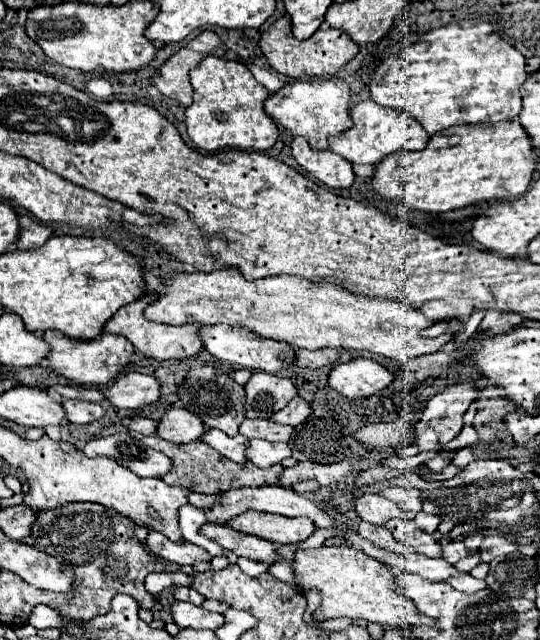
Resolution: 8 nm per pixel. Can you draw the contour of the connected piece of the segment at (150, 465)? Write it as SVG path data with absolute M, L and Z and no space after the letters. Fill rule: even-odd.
M119 432L115 436L97 438L87 442L83 452L91 458L109 456L121 466L129 468L137 476L155 476L161 478L171 470L171 462L165 454L145 446L141 440L133 438L129 432Z

